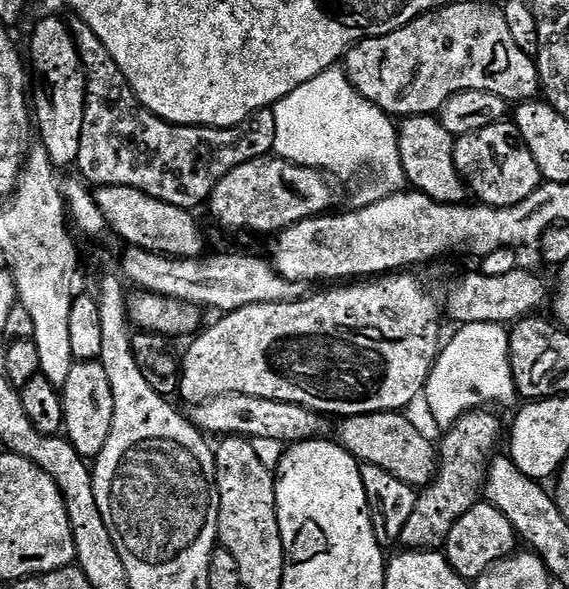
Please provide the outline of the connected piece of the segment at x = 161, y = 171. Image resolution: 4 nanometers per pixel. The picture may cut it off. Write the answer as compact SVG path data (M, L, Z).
M80 21L74 24L73 37L88 72L85 120L75 167L90 184L138 187L159 201L197 209L204 199L206 202L212 196L215 185L219 185L231 169L252 159L264 159L273 151L275 117L272 110L256 111L250 119L234 127L180 127L169 123L138 102L121 66L109 56L103 41L95 37L92 29Z

